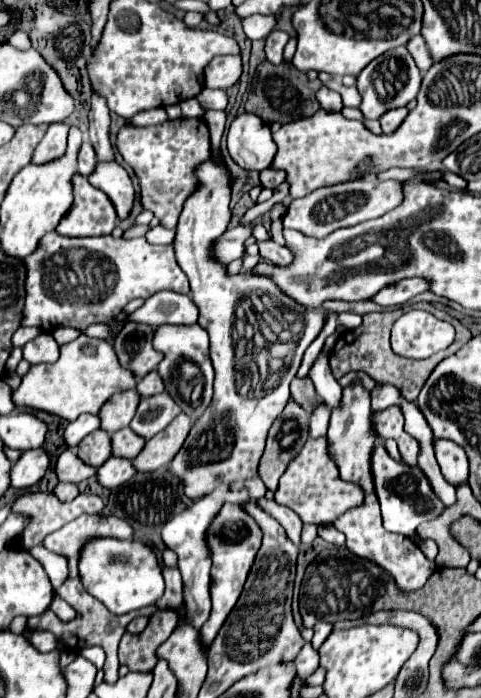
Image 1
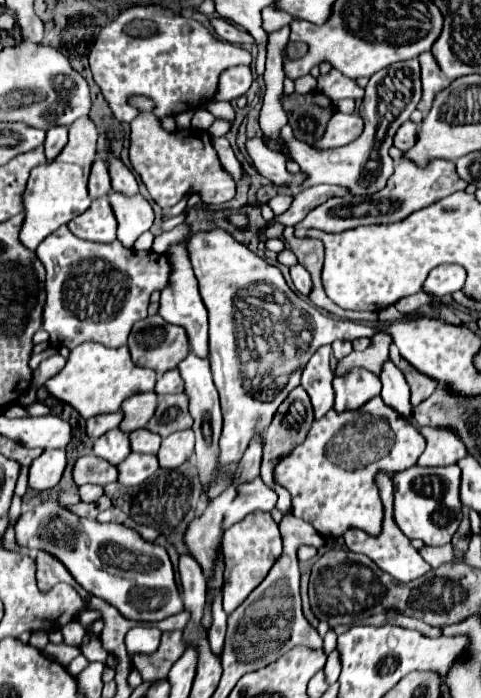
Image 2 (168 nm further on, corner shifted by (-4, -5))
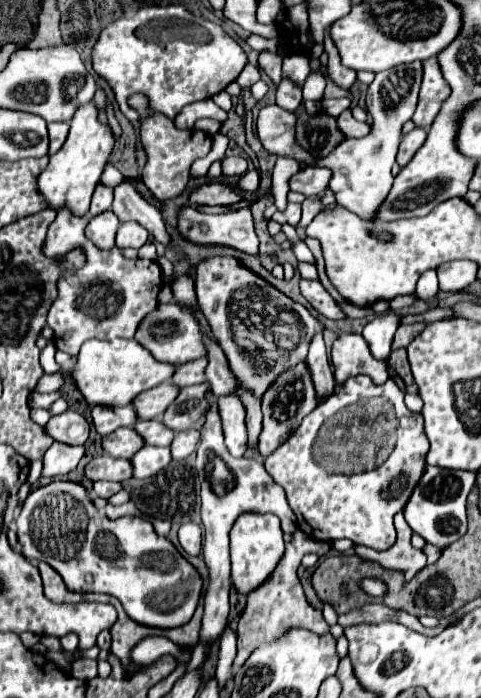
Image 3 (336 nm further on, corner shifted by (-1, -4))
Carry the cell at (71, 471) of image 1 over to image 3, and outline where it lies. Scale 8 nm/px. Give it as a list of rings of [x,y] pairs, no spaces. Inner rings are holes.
[[[108,454],[92,458],[86,468],[84,476],[92,482],[96,480],[112,480],[112,482],[124,482],[132,476],[132,466],[130,460],[116,460]]]

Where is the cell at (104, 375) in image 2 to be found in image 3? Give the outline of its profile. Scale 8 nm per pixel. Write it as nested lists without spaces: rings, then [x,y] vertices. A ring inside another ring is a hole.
[[[116,338],[112,342],[88,340],[82,344],[76,366],[70,370],[72,380],[86,398],[90,406],[106,404],[110,408],[130,404],[140,392],[150,390],[162,382],[168,382],[174,374],[172,364],[156,362],[148,350],[144,350],[136,340]]]

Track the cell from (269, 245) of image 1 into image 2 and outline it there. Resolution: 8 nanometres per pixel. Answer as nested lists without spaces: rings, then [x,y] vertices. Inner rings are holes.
[[[295,265],[295,267],[291,267],[291,279],[293,279],[295,289],[297,289],[301,295],[309,297],[311,289],[313,289],[313,281],[311,281],[309,271],[307,271],[303,265]]]

